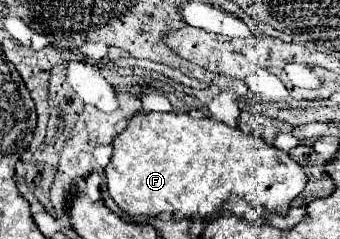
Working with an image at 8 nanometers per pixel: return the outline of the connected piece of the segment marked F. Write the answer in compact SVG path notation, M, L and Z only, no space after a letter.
M136 113L126 129L114 137L112 145L112 161L104 167L108 193L114 203L132 217L160 215L166 211L180 213L188 219L206 219L222 209L228 195L240 195L254 205L264 205L268 211L284 215L290 209L290 201L298 197L308 183L306 173L288 153L212 117L194 119L188 113Z

